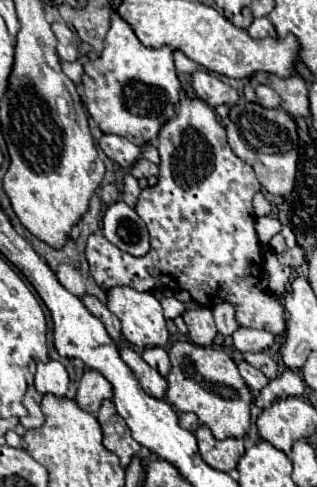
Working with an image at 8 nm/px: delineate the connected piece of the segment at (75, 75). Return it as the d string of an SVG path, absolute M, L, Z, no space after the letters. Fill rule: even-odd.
M92 51L87 56L80 56L75 62L63 62L63 72L65 72L75 84L79 84L79 82L81 82L81 74L83 74L85 62L96 59L97 57L97 54Z

